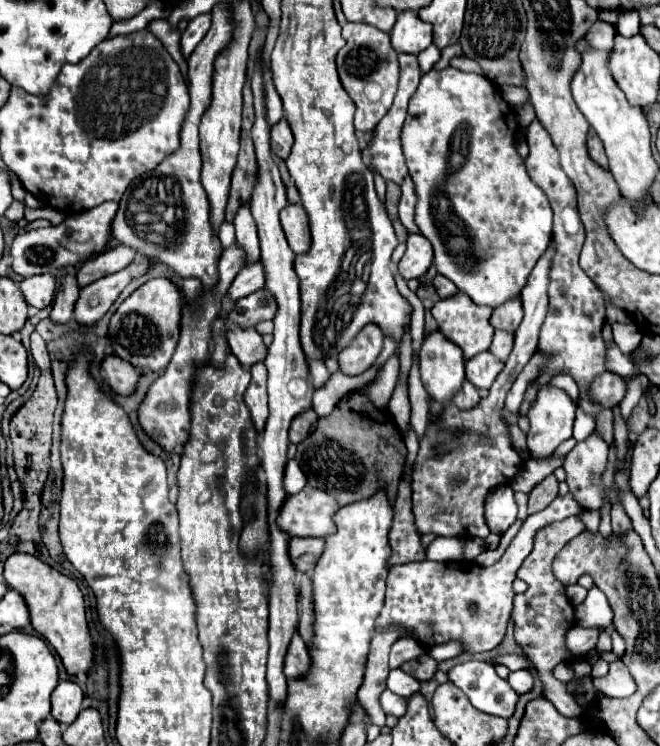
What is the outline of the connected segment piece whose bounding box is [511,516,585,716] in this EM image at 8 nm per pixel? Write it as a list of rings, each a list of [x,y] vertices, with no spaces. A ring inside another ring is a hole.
[[[577,516],[565,518],[561,522],[553,522],[535,534],[533,550],[517,570],[517,578],[521,578],[529,588],[523,594],[517,594],[513,600],[513,612],[511,620],[515,624],[513,636],[515,642],[521,646],[523,654],[535,664],[537,674],[543,682],[543,694],[553,702],[553,706],[563,714],[563,716],[579,716],[579,704],[575,702],[573,694],[567,692],[565,684],[553,678],[553,668],[559,662],[571,660],[571,654],[567,654],[567,648],[563,646],[565,632],[575,624],[573,616],[573,604],[569,602],[565,594],[565,586],[553,576],[553,558],[557,556],[557,550],[561,550],[571,538],[581,534],[585,530],[583,522]]]

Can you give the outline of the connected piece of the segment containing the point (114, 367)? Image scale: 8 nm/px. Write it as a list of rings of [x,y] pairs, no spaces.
[[[105,356],[105,360],[101,362],[101,374],[111,390],[115,390],[115,394],[129,394],[131,390],[135,390],[135,382],[139,380],[135,368],[119,356]]]

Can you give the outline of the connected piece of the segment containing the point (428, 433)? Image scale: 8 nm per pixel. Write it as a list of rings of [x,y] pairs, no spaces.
[[[555,242],[549,244],[545,254],[535,264],[533,272],[527,278],[525,288],[521,290],[523,304],[523,322],[515,330],[515,344],[505,362],[505,368],[499,372],[497,382],[493,382],[489,396],[475,406],[475,410],[459,410],[455,404],[443,408],[437,420],[427,422],[425,434],[419,440],[419,452],[413,464],[413,516],[419,534],[437,534],[437,536],[477,536],[487,538],[489,528],[483,516],[483,502],[491,488],[511,484],[511,480],[523,468],[523,456],[511,444],[511,432],[503,418],[505,396],[515,382],[517,374],[535,354],[535,342],[539,338],[539,326],[547,314],[547,286],[551,260],[555,256]]]

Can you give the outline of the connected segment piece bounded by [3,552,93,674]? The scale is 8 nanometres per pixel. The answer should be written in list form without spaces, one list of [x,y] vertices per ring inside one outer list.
[[[15,552],[7,558],[3,576],[5,582],[25,598],[31,616],[31,626],[41,638],[45,638],[55,648],[67,672],[69,674],[87,672],[93,660],[93,642],[87,630],[85,604],[79,586],[65,574],[41,562],[37,556],[23,552]]]

